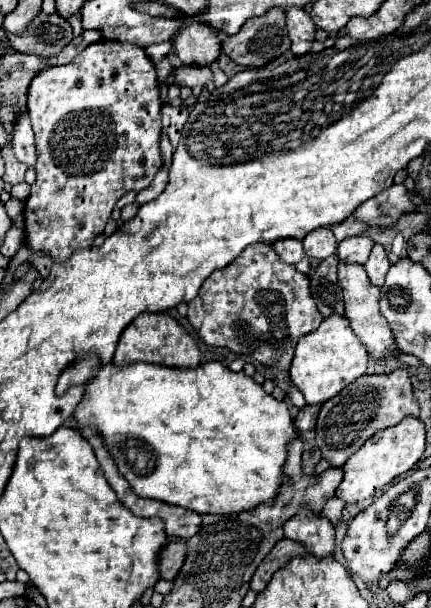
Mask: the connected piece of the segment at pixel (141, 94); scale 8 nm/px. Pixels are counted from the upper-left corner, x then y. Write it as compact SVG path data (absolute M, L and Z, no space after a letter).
M100 40L90 44L84 52L80 52L74 62L64 64L64 66L56 66L56 68L48 68L42 70L30 84L30 92L28 92L28 114L32 120L32 128L36 134L36 152L38 152L38 162L36 162L36 182L32 186L30 198L26 200L26 208L24 208L24 218L26 218L26 230L24 230L24 244L30 250L44 250L48 252L56 262L64 262L68 256L72 256L74 250L82 250L82 248L90 248L94 238L98 234L104 232L104 226L112 214L114 204L118 202L118 198L122 198L126 192L134 190L140 192L142 188L150 186L150 182L154 180L156 172L162 166L162 156L160 156L160 134L162 134L162 120L160 120L160 110L162 110L162 102L160 102L160 92L158 92L158 78L156 78L156 68L150 62L146 50L138 44L122 44L122 42L108 42L108 40Z

